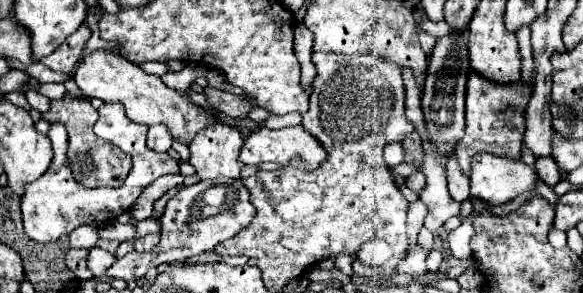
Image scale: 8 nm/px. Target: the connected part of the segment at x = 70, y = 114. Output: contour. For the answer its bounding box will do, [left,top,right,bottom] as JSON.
[42,97,132,187]

